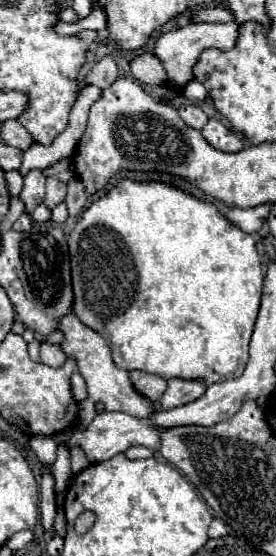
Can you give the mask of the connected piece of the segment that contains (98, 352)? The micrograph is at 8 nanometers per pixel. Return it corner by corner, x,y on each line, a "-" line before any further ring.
66,315
62,321
60,321
60,331
64,333
64,343
62,343
62,349
68,357
76,357
78,361
78,371
82,373
82,377
86,379
86,385
88,385
88,399
80,403
80,429
86,427
86,415
96,415
96,403
102,401
106,405
106,411
124,411
132,417
138,417
138,419
144,419
144,417
150,417
154,415
154,403
140,395
132,381
130,381
130,375
128,371
124,369
118,369
112,361
112,355
110,355
110,347
106,345
104,337
86,327
76,315

